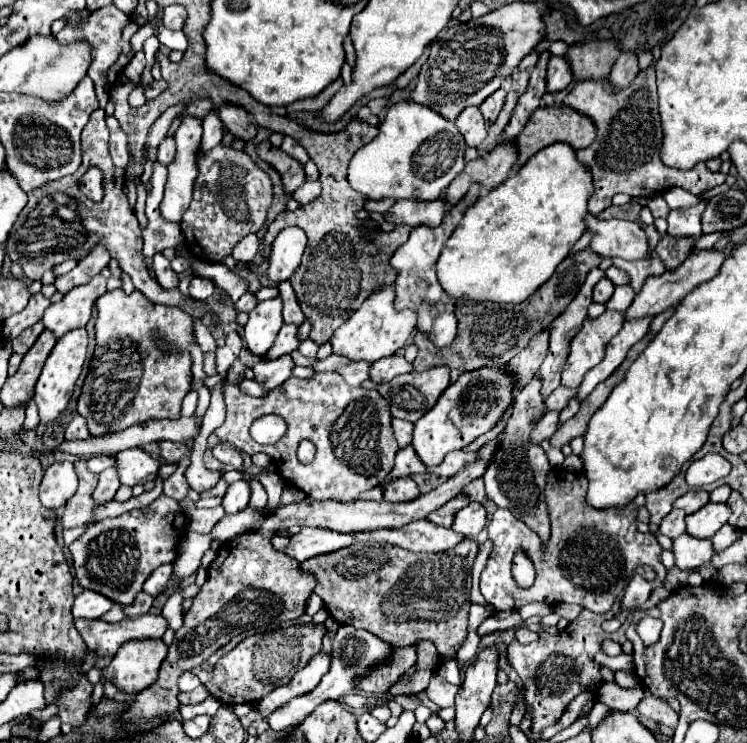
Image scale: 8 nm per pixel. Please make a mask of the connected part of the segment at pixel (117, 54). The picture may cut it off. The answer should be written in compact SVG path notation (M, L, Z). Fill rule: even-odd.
M114 4L104 6L96 12L92 12L88 16L88 20L80 26L80 28L62 28L56 34L56 40L60 44L72 44L72 42L88 42L92 48L92 64L88 68L88 76L94 80L96 84L96 94L99 98L99 107L105 109L110 100L110 91L116 83L118 74L124 70L124 66L132 60L132 52L130 52L130 36L138 30L138 24L132 22L124 12L120 12Z

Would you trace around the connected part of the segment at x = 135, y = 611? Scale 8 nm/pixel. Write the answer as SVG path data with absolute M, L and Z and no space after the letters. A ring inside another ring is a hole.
M140 592L140 596L136 596L136 600L134 600L132 604L122 606L122 610L124 610L124 614L126 614L128 618L140 616L140 614L146 614L146 612L152 608L153 602L154 597L148 596L146 592Z

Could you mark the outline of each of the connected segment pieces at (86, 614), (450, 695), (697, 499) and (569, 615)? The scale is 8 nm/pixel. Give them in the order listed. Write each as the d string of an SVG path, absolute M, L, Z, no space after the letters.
M84 590L72 606L74 618L100 618L112 608L112 600L106 600L106 596L100 596L100 592Z
M434 674L432 680L430 680L430 684L428 684L428 688L426 688L426 694L440 708L450 708L458 690L460 690L458 686L450 684L450 682L442 680L438 674Z
M690 490L686 492L684 496L680 496L674 504L674 508L680 508L684 510L686 514L692 514L692 512L698 512L704 504L708 504L710 498L708 498L708 492L704 490Z
M556 604L556 614L558 616L562 616L562 618L566 618L566 620L576 620L578 618L578 614L584 610L584 608L580 608L578 604Z

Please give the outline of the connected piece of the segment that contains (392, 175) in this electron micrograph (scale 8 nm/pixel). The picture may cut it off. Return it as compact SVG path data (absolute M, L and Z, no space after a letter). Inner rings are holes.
M402 100L386 110L378 136L362 146L350 160L348 182L360 194L380 198L440 198L446 186L464 170L464 138L452 120L444 120L434 108L424 108L414 100Z

